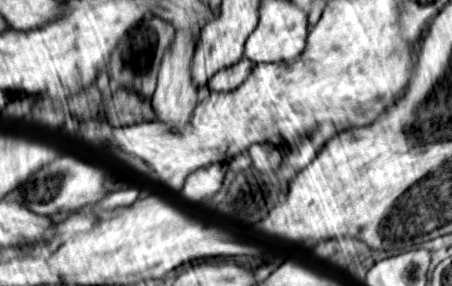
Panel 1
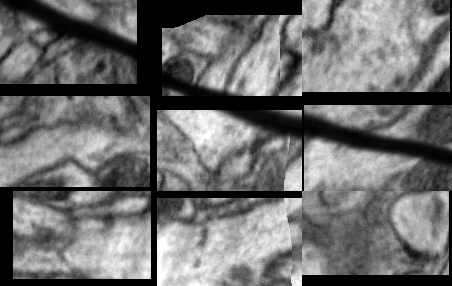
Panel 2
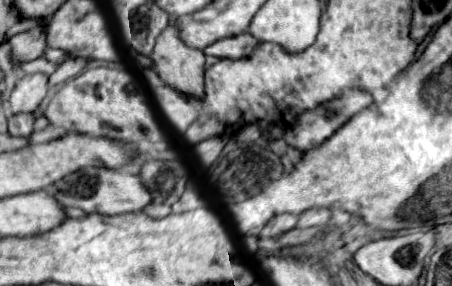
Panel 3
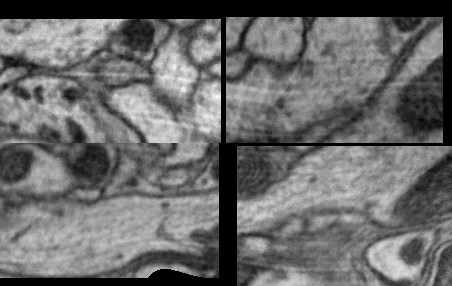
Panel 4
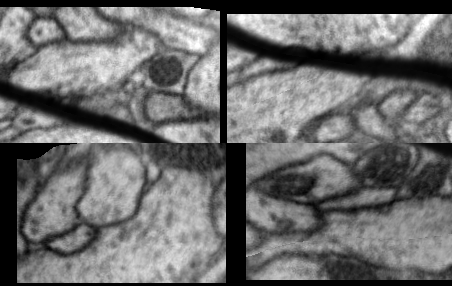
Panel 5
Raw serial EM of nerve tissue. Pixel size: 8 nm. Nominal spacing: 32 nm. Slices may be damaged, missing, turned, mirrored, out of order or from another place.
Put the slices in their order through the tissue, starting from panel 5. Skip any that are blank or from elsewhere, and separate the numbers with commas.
5, 2, 1, 4, 3

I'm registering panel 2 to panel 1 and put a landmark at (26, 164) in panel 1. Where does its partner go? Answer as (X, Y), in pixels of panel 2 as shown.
(30, 168)

